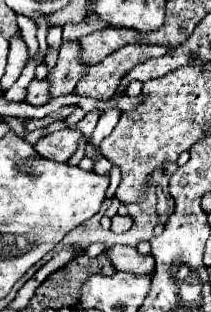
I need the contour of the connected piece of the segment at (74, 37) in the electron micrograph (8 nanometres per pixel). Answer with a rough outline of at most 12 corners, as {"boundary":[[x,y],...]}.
{"boundary":[[98,19],[70,23],[64,27],[64,41],[80,41],[98,29],[104,29]]}

